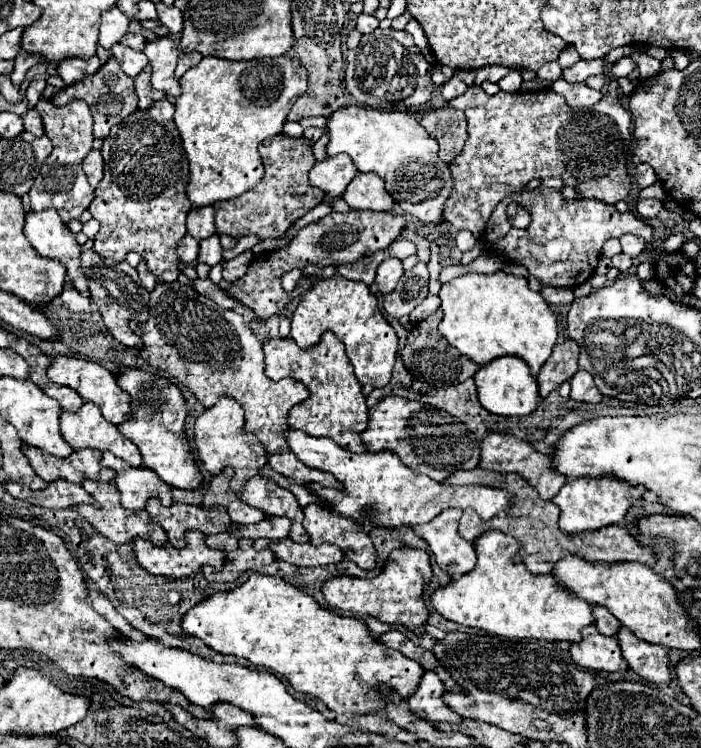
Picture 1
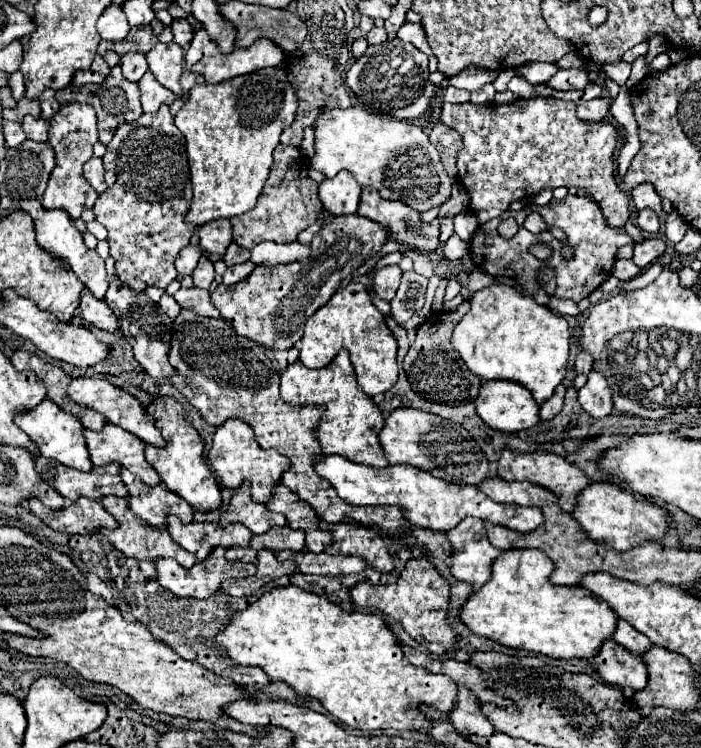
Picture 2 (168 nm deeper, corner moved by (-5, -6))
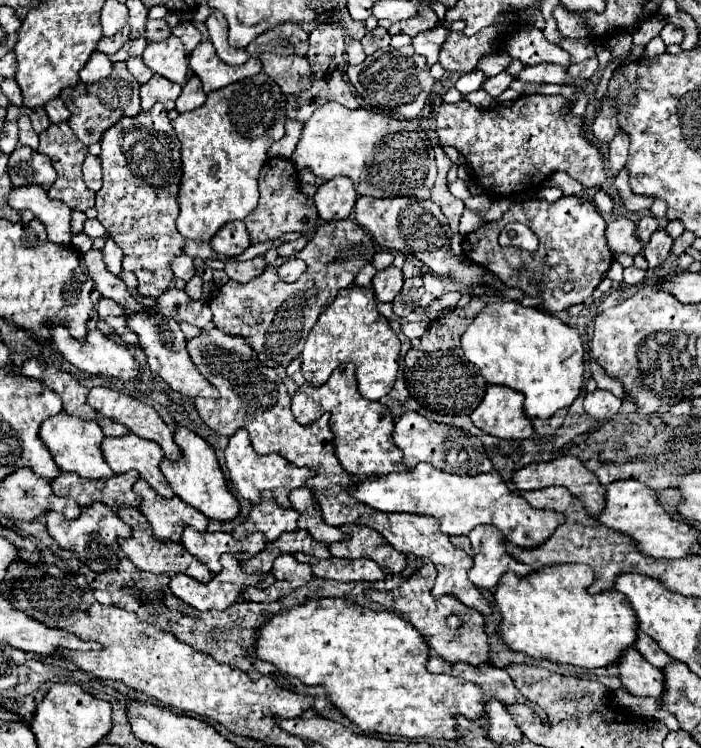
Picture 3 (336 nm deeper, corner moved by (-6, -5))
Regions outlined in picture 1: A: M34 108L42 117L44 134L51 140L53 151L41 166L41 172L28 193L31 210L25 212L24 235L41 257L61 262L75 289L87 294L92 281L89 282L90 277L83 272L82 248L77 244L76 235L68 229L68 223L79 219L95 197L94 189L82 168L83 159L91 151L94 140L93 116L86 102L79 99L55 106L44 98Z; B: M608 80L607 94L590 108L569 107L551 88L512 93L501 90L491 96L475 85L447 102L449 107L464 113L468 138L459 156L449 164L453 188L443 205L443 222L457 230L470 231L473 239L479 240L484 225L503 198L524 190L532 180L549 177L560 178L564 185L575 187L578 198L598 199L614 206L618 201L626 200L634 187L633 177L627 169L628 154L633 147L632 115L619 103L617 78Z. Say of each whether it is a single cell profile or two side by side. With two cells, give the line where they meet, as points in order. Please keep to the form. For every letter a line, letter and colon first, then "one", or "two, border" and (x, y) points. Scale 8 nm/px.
A: two, border (31, 210), (37, 211), (52, 208), (67, 224)
B: one

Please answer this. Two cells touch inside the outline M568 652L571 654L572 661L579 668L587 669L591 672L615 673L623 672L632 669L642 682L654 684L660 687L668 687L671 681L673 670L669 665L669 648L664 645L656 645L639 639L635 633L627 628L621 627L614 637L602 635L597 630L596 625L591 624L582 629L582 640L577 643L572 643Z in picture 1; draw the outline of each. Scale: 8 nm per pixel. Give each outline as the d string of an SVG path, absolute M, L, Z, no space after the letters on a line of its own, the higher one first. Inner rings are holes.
M591 624L582 629L582 640L572 643L568 652L572 661L579 668L591 672L615 673L627 671L629 664L625 661L616 636L602 635L596 625Z
M621 627L616 635L622 655L642 682L668 687L673 670L669 665L669 648L639 639L635 633Z

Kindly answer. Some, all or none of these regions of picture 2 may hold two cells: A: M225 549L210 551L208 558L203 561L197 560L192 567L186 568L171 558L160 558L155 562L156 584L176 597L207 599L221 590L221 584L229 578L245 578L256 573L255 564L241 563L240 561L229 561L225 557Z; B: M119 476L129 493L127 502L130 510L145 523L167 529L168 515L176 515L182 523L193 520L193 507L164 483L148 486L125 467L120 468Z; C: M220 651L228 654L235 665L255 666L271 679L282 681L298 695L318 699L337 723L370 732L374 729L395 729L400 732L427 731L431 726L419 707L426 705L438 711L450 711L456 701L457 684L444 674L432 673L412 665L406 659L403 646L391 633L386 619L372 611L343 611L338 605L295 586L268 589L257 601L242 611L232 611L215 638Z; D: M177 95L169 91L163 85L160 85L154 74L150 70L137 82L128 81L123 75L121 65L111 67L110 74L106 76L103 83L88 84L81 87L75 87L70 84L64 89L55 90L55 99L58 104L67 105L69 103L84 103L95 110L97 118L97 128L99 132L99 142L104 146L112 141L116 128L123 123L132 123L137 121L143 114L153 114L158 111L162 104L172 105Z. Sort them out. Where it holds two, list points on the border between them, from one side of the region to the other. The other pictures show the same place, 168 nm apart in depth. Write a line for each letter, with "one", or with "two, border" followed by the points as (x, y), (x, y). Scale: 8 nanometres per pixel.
A: one
B: one
C: one
D: two, border (137, 81), (140, 97), (143, 113)

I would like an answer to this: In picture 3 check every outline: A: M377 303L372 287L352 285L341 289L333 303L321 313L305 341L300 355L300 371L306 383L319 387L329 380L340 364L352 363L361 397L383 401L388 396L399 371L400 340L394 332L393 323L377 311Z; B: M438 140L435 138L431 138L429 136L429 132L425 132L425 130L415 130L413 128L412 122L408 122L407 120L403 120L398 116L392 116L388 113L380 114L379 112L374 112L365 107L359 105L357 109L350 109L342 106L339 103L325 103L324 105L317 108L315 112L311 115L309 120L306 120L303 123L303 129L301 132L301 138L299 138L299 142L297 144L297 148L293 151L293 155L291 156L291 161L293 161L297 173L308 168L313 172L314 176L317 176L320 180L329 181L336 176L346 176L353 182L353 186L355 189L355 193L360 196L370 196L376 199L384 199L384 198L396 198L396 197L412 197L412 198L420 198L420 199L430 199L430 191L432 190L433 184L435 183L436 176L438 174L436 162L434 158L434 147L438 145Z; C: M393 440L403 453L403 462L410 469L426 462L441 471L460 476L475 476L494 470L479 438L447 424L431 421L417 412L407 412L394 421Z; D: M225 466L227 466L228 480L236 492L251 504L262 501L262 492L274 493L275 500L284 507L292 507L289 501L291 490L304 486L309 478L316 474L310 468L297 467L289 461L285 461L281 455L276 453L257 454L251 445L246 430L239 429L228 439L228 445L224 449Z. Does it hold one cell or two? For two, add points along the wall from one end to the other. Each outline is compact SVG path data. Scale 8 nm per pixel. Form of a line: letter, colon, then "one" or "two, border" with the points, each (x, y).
A: one
B: one
C: one
D: one

